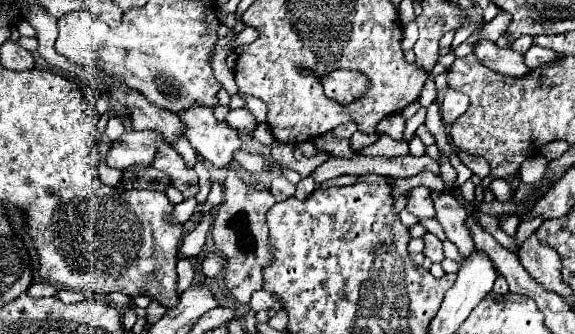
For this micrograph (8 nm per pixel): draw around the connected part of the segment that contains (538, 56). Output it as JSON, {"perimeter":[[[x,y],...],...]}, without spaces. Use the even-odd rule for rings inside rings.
{"perimeter":[[[531,45],[531,49],[525,53],[525,65],[527,65],[529,69],[535,69],[537,65],[555,61],[557,57],[559,57],[559,53],[555,53],[555,51],[549,51],[549,49],[539,47],[539,45]]]}

